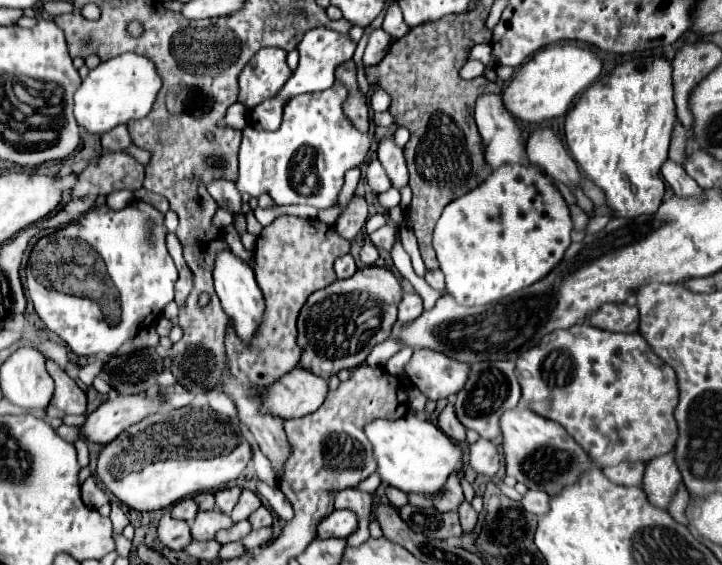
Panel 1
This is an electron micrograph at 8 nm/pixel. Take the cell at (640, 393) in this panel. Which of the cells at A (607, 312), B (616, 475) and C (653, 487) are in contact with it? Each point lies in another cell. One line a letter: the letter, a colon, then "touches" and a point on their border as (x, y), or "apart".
A: touches (608, 330)
B: touches (624, 460)
C: touches (658, 456)

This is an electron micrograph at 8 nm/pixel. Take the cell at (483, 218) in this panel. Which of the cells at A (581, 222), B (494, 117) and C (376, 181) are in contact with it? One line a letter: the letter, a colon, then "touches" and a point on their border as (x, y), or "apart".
A: touches (571, 217)
B: touches (513, 162)
C: apart

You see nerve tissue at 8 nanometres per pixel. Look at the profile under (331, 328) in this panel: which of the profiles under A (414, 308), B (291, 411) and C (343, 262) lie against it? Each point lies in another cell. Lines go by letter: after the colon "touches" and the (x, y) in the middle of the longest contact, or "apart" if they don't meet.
A: touches (397, 308)
B: touches (313, 372)
C: touches (350, 276)

